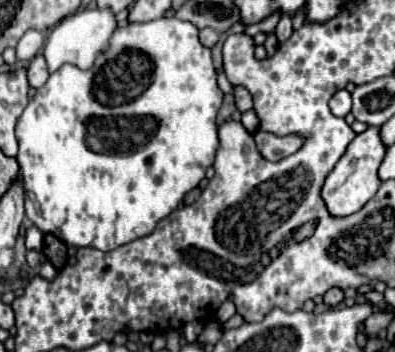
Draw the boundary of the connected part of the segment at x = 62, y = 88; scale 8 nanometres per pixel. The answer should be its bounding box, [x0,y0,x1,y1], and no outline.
[16,17,222,251]

